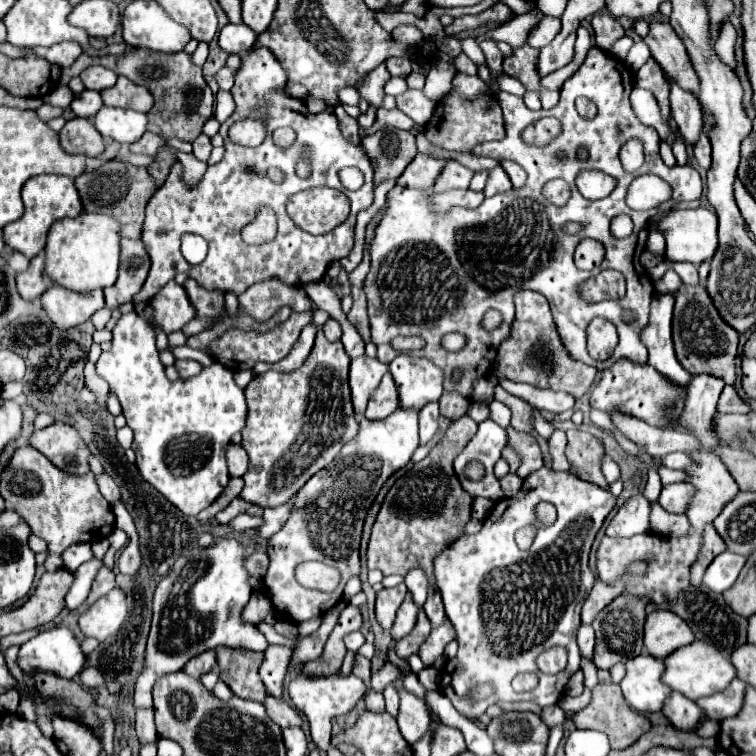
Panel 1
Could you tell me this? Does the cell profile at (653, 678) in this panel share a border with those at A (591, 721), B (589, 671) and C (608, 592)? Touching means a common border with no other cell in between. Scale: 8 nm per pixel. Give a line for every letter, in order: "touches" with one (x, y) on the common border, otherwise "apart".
A: touches (628, 703)
B: apart
C: apart

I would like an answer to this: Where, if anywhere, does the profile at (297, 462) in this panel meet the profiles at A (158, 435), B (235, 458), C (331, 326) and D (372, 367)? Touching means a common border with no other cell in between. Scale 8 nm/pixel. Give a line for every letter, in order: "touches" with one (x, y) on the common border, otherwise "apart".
A: touches (246, 410)
B: touches (248, 458)
C: touches (327, 338)
D: touches (350, 393)

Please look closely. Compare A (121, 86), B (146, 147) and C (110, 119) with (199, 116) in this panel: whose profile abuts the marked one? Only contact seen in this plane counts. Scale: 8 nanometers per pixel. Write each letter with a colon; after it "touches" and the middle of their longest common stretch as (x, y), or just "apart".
A: touches (141, 85)
B: touches (156, 134)
C: touches (147, 122)

